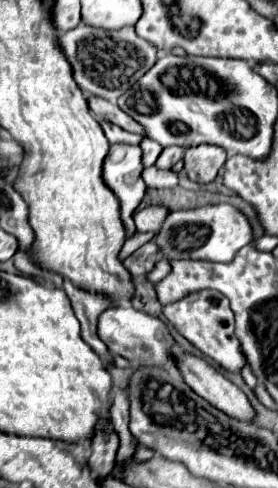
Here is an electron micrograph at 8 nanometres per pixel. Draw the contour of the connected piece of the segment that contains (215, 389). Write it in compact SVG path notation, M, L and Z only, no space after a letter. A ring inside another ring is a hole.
M176 350L172 356L176 356L176 368L180 376L198 396L236 420L250 422L254 418L254 408L250 406L244 392L204 358L182 350Z

